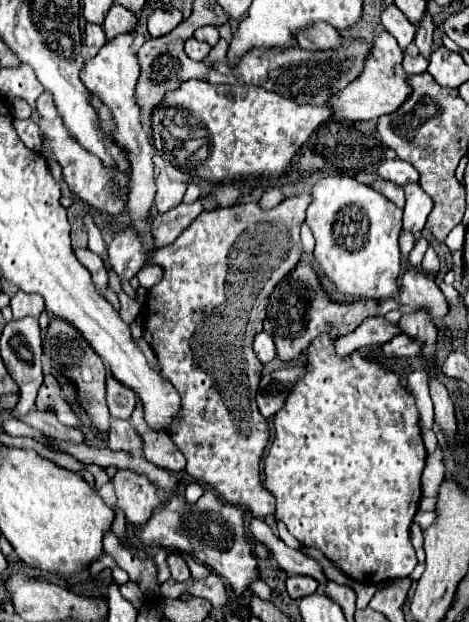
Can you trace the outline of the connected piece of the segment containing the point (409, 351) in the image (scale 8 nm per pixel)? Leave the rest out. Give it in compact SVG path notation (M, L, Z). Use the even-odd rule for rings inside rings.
M400 333L392 337L388 343L380 345L380 351L384 357L414 357L414 355L420 355L420 343Z

